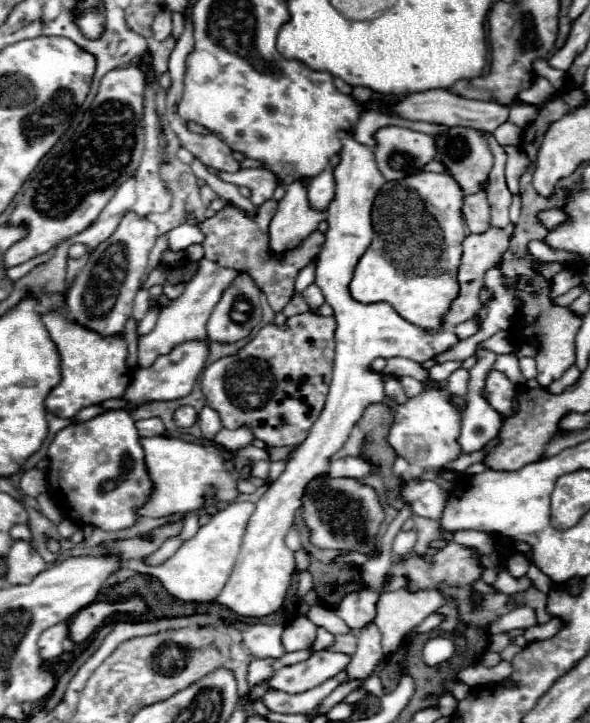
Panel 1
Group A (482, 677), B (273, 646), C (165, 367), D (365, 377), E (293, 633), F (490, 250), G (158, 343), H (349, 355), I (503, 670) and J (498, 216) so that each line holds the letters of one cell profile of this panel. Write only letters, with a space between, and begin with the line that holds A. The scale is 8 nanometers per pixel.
A I
B
C
D H
E
F
G
J

